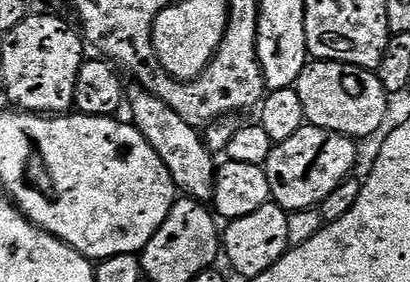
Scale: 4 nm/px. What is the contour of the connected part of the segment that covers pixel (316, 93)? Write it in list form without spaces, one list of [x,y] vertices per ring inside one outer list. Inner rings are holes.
[[[311,60],[301,71],[294,88],[300,93],[309,126],[339,132],[353,139],[368,138],[378,129],[386,114],[388,92],[375,72],[362,67]]]

